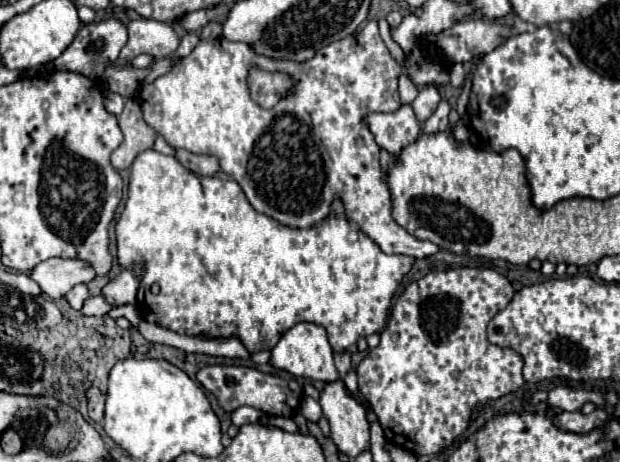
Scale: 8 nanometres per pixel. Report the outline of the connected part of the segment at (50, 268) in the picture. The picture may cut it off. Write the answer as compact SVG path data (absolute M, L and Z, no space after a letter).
M48 259L30 271L30 279L36 281L42 293L50 299L64 297L74 285L88 283L94 275L92 267L80 263L80 259Z

